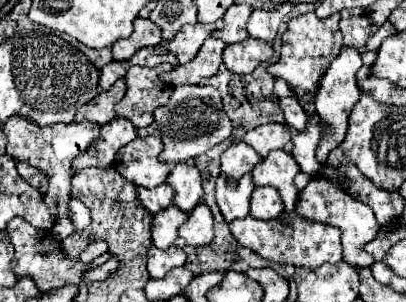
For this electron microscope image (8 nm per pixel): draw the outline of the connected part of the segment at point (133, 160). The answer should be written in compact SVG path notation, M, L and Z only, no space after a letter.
M159 136L135 138L117 152L115 168L135 186L157 188L169 174L167 164L157 158L161 150L163 144Z

